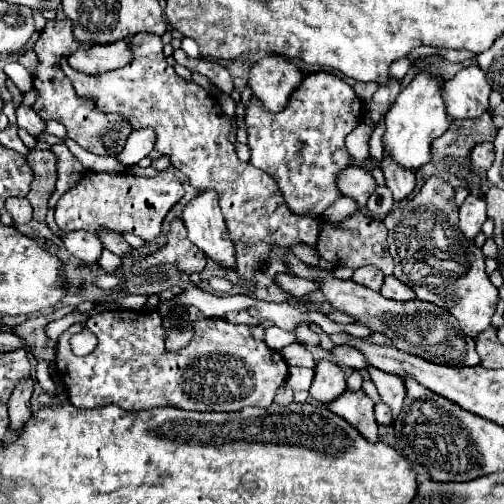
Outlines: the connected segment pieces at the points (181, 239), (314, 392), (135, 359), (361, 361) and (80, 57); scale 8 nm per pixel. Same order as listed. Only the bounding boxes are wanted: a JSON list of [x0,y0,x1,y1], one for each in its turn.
[[135,218,207,274],[309,360,347,406],[55,312,289,412],[333,344,367,368],[68,38,131,74]]

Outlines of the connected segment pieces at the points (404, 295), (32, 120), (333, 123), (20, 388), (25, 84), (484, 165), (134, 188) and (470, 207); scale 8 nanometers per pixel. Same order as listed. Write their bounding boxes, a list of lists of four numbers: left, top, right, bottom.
[[381,276,415,302],[17,108,45,138],[245,70,363,216],[9,378,35,434],[3,62,33,94],[471,142,495,170],[55,170,185,242],[459,196,487,240]]

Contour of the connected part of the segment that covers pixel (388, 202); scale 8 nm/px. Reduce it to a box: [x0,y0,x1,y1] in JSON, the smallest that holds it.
[367,186,393,216]

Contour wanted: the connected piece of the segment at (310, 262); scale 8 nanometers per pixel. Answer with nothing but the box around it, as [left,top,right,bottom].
[291,244,319,268]

